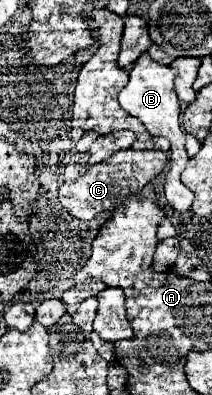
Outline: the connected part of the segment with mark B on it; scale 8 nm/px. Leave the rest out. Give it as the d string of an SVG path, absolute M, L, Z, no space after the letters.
M145 52L133 64L133 70L129 72L129 84L119 92L119 104L125 112L139 118L151 136L169 138L169 142L171 142L171 160L169 160L171 168L167 172L167 180L165 180L165 196L167 196L167 202L175 210L187 212L187 210L191 210L191 204L193 204L193 192L179 178L183 168L189 162L189 156L185 152L185 132L183 132L181 122L179 122L181 106L179 106L179 98L173 90L173 80L175 80L175 68L155 62L149 56L149 52Z

